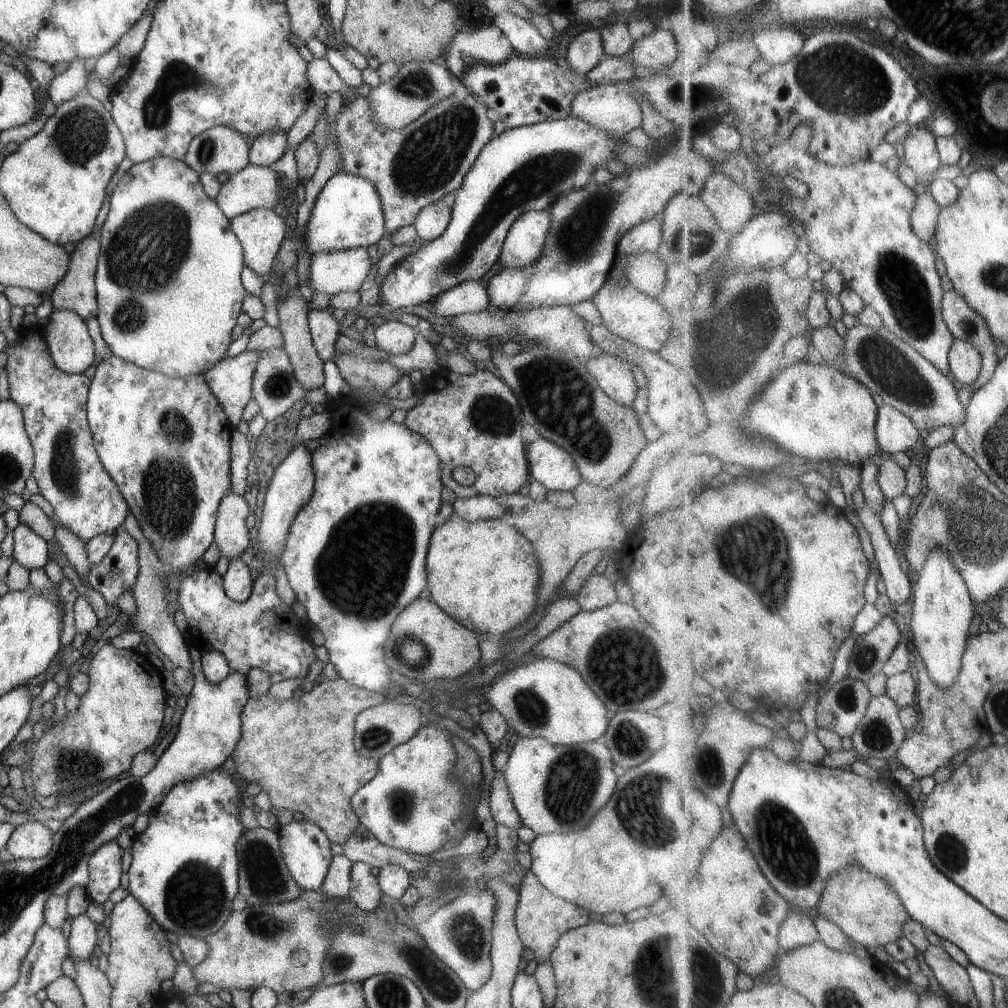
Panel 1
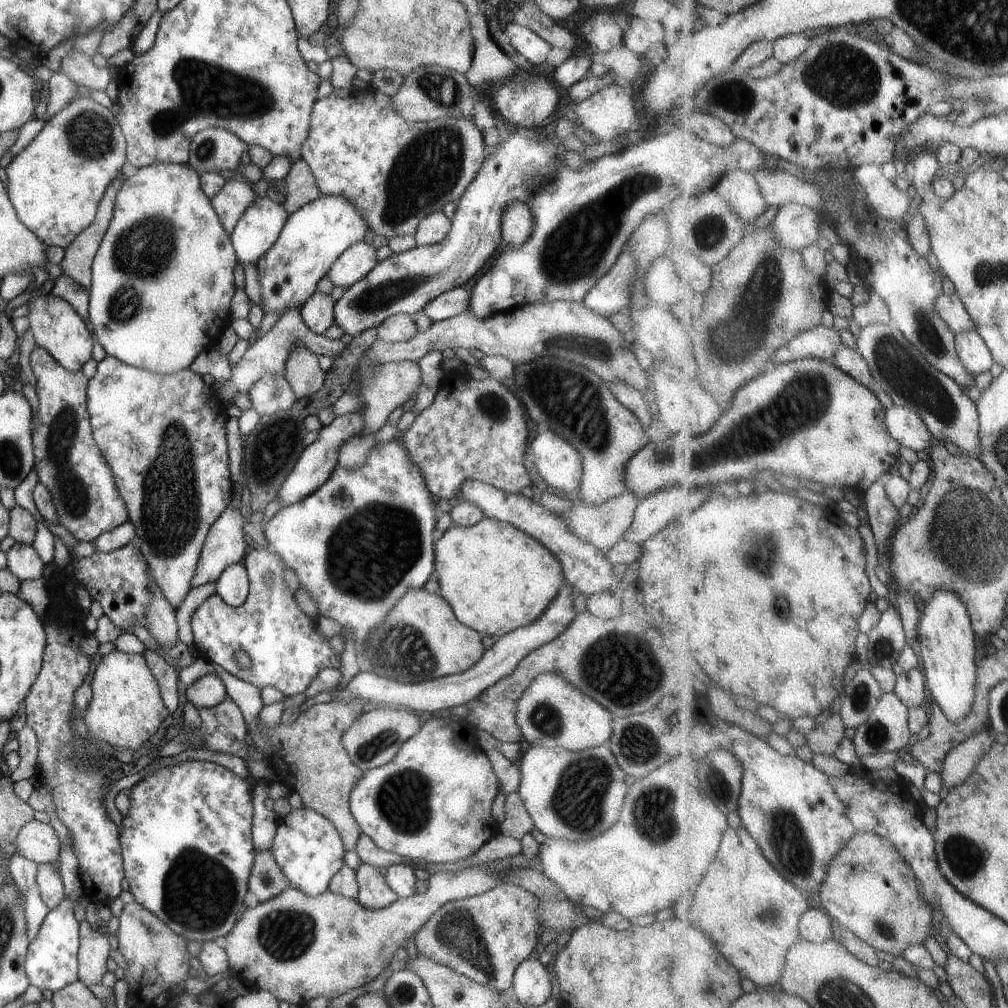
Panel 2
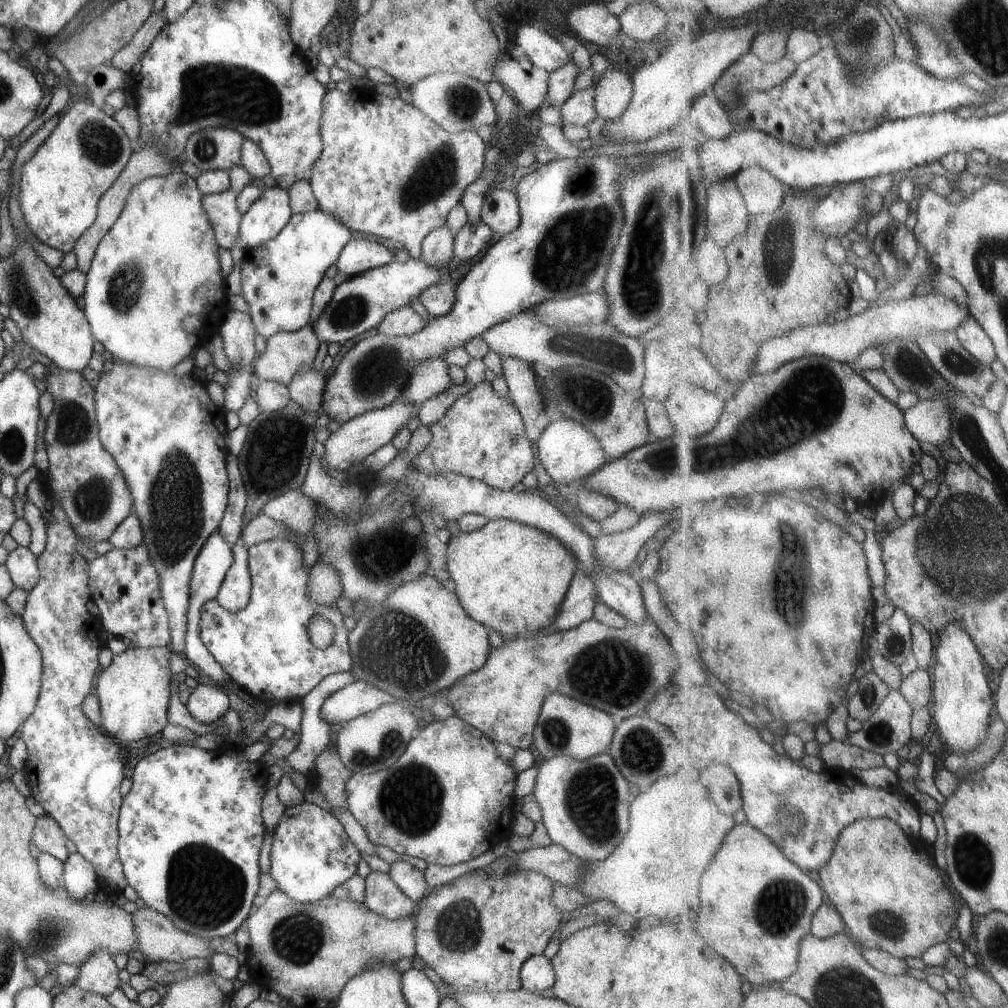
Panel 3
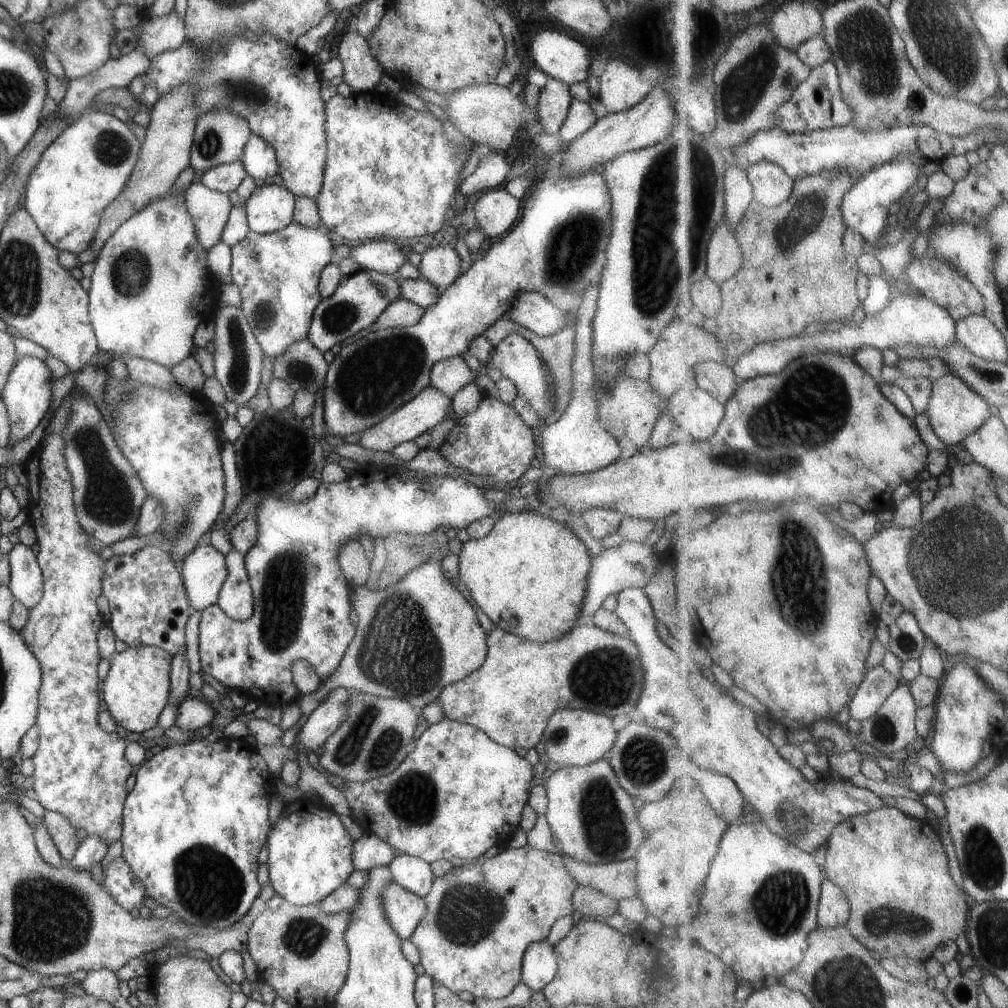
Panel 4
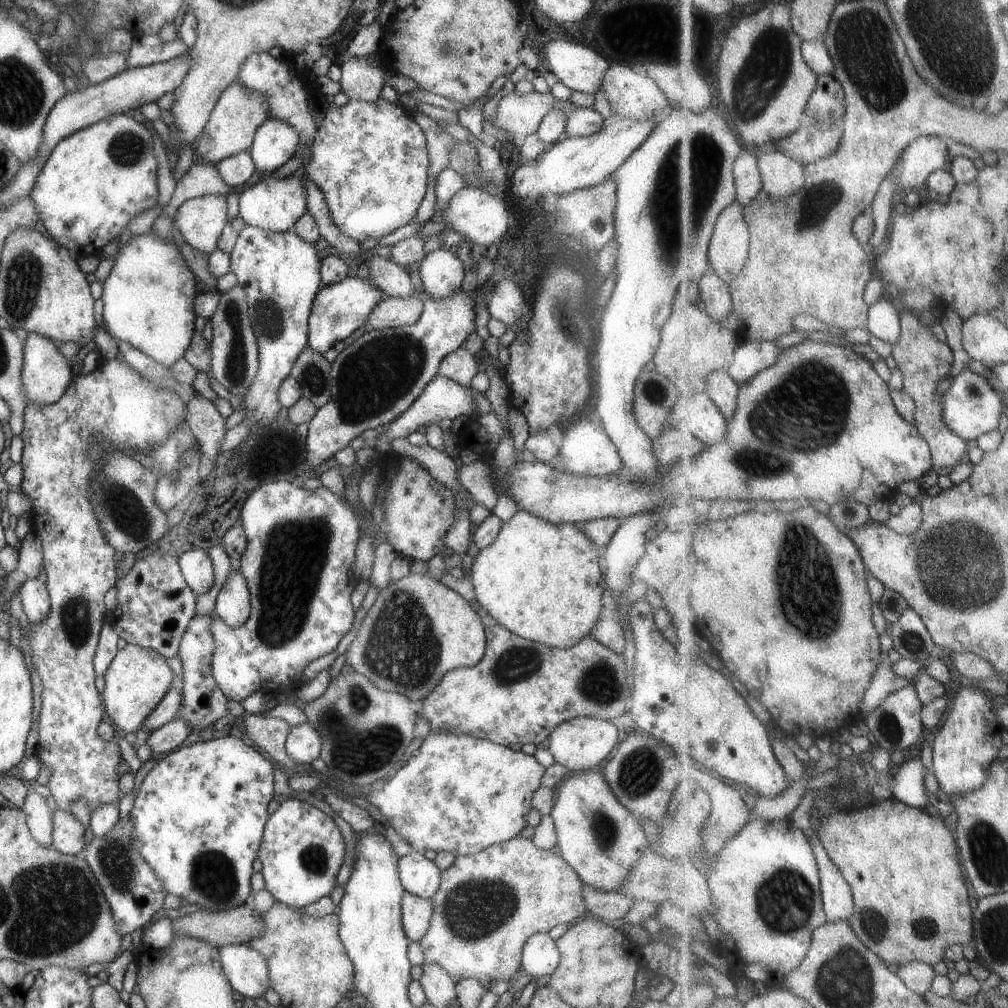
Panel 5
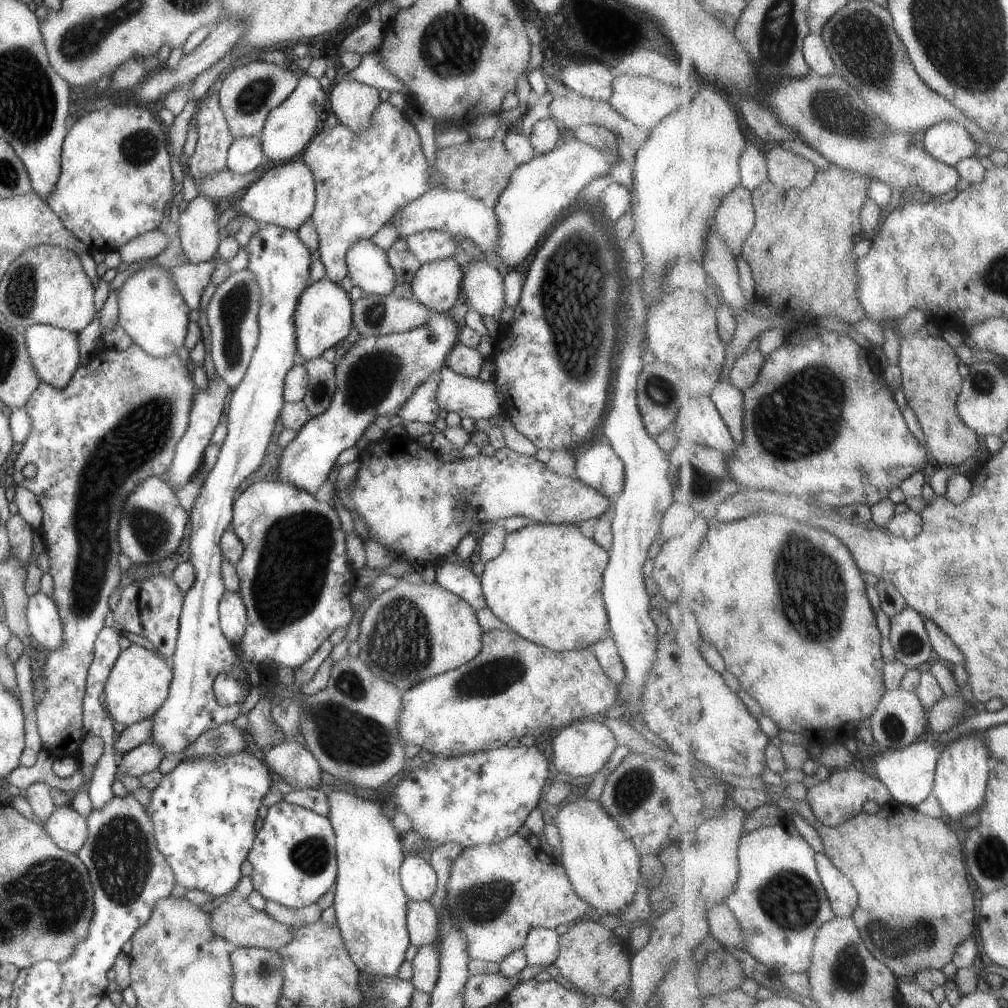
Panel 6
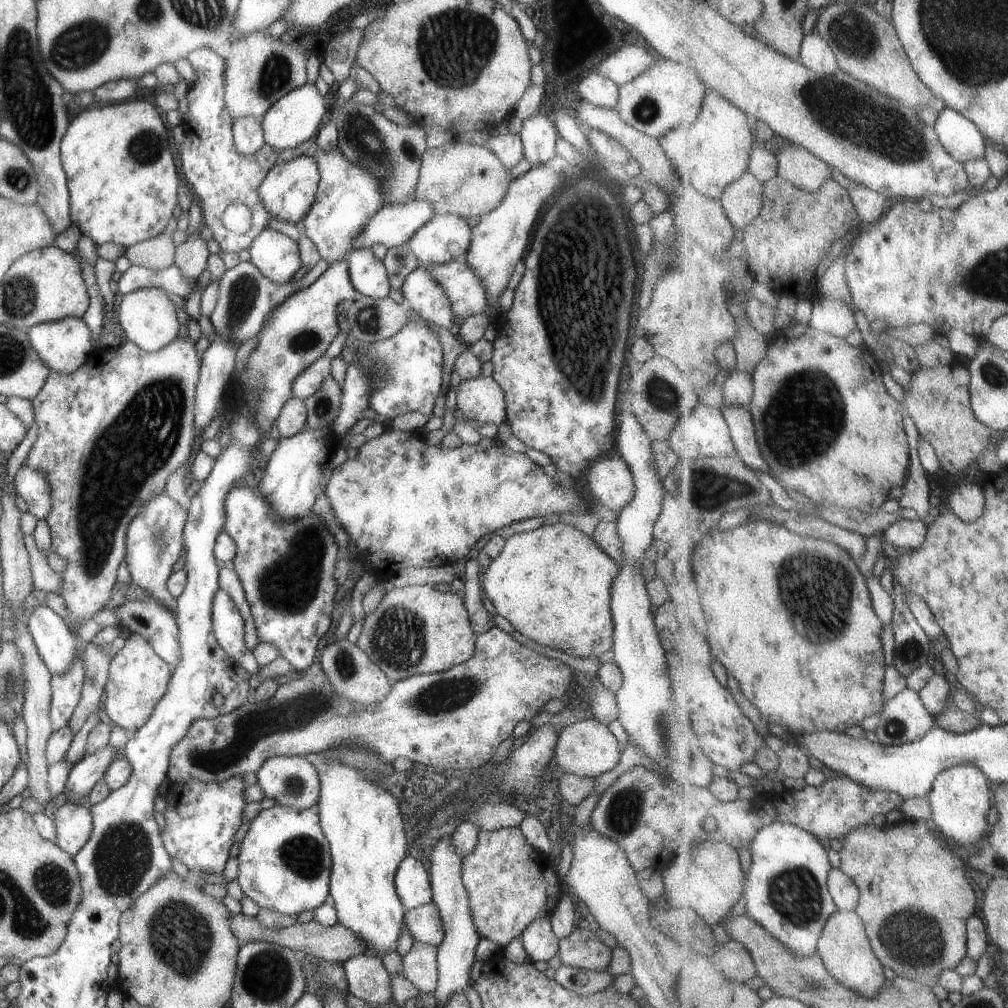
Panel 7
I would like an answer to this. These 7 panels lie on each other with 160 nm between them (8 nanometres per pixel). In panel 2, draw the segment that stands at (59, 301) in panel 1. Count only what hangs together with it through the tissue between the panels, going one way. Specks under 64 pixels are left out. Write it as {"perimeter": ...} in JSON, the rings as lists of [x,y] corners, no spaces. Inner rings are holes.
{"perimeter":[[[122,174],[122,177],[110,181],[98,202],[91,224],[76,234],[67,248],[64,248],[64,255],[59,263],[61,275],[65,275],[87,290],[90,285],[90,266],[93,257],[111,220],[117,191],[125,179]]]}

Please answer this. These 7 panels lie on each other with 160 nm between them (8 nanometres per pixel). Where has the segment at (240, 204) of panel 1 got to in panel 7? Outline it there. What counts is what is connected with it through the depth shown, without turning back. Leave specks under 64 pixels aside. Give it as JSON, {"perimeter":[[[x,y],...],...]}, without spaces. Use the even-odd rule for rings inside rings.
{"perimeter":[[[199,228],[190,233],[186,240],[174,248],[174,264],[189,278],[197,279],[197,276],[206,270],[206,260],[210,255],[205,240],[199,238]]]}

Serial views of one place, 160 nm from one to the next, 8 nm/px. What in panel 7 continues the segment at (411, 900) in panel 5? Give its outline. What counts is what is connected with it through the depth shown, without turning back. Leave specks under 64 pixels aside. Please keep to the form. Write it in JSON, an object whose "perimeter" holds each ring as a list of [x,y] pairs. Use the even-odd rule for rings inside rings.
{"perimeter":[[[432,901],[405,911],[404,919],[413,941],[437,947],[443,940],[442,920]]]}

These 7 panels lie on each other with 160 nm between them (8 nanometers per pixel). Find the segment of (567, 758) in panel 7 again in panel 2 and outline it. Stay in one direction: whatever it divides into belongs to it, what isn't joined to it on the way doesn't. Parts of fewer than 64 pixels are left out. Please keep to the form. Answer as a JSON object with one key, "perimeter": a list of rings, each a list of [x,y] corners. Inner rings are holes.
{"perimeter":[[[541,673],[518,696],[515,722],[521,734],[531,745],[543,748],[559,747],[580,751],[606,744],[612,730],[609,713],[580,689],[553,673]]]}

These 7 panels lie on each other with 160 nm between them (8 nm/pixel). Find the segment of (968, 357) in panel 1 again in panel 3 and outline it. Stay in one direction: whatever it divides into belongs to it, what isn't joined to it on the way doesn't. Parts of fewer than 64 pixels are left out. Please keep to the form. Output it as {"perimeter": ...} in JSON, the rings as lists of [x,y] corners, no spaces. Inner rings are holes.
{"perimeter":[[[971,314],[957,327],[961,344],[981,362],[993,364],[998,358],[995,343],[980,322]]]}

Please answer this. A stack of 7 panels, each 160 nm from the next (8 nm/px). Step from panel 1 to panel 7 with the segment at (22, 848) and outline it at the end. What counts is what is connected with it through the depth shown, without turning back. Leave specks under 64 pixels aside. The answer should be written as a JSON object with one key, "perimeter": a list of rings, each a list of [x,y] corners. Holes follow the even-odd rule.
{"perimeter":[[[64,803],[54,809],[56,841],[63,852],[73,856],[87,842],[92,829],[91,811],[85,804]]]}

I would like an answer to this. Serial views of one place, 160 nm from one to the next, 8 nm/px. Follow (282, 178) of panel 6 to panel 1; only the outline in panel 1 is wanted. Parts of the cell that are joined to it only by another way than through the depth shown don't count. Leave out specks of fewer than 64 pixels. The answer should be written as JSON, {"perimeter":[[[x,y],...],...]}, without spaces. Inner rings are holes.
{"perimeter":[[[250,209],[229,220],[243,250],[243,265],[265,278],[285,238],[284,218],[273,210]]]}

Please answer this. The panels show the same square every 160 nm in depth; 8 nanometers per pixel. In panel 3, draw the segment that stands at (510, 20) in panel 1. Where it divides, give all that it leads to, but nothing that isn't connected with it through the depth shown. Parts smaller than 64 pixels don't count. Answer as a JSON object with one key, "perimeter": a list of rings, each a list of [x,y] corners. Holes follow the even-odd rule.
{"perimeter":[[[519,26],[513,38],[515,44],[522,48],[529,62],[548,73],[571,62],[569,53],[546,30],[539,30],[534,26]]]}

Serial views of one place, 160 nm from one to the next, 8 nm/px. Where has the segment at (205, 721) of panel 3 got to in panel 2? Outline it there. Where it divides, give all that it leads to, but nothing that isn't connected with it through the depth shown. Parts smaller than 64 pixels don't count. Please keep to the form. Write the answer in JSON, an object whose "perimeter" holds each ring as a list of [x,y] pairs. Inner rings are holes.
{"perimeter":[[[213,673],[199,677],[185,689],[186,700],[195,709],[214,707],[227,697],[222,680]]]}

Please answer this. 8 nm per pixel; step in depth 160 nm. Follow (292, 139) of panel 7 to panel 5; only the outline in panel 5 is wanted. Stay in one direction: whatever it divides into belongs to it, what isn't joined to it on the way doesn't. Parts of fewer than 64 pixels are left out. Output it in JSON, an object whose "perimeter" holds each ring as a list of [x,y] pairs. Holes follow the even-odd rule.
{"perimeter":[[[265,119],[255,131],[248,148],[257,170],[274,172],[291,158],[296,150],[298,134],[281,119]]]}

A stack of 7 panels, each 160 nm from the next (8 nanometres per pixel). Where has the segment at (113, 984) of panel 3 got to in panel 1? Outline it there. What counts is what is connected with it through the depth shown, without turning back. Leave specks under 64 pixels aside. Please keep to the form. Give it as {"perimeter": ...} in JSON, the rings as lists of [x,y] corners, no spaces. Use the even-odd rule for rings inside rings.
{"perimeter":[[[79,914],[72,918],[67,938],[71,959],[88,960],[87,958],[93,954],[93,948],[98,942],[95,927],[96,925],[85,914]]]}

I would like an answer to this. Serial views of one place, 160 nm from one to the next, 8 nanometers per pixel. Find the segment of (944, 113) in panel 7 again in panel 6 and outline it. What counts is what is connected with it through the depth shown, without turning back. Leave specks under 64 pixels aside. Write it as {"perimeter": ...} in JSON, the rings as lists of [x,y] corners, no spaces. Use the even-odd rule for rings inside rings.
{"perimeter":[[[943,121],[931,127],[921,146],[952,167],[956,167],[963,159],[977,156],[979,147],[966,126],[955,121]]]}

